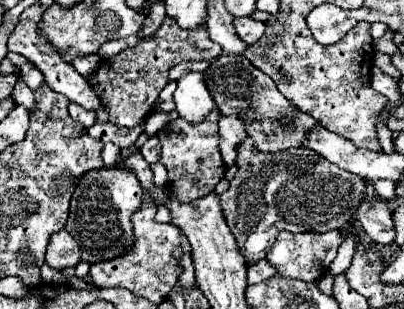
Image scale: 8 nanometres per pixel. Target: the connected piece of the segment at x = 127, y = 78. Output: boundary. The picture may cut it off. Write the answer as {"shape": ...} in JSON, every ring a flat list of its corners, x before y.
{"shape":[[166,17,154,35,144,37,140,45,128,47,122,53,102,61,100,67,86,79,90,81,90,87,98,95,102,107,108,111,110,121,118,127,134,127,152,111,160,91,168,83,170,67,182,61,214,61,220,53,220,45,206,33,206,25,200,25,198,29,182,29,172,17]]}

